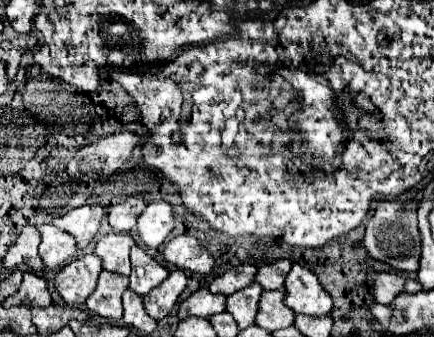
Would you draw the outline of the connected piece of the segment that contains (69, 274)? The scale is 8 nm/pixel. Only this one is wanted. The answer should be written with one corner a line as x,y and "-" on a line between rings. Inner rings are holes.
86,253
58,271
58,275
54,277
54,287
66,305
82,307
86,297
94,291
100,271
102,259
94,253

